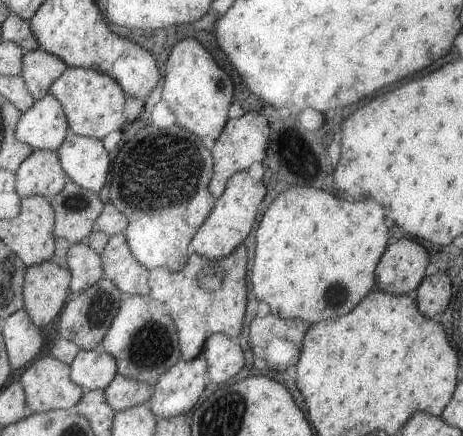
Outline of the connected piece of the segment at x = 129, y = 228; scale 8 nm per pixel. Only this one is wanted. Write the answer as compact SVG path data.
M176 124L168 128L144 126L122 144L112 162L112 170L108 170L108 198L114 208L127 218L122 233L130 252L148 270L156 267L164 267L172 272L182 270L187 259L188 244L212 210L215 198L210 194L208 185L213 173L213 160L211 152L200 140L200 137Z

